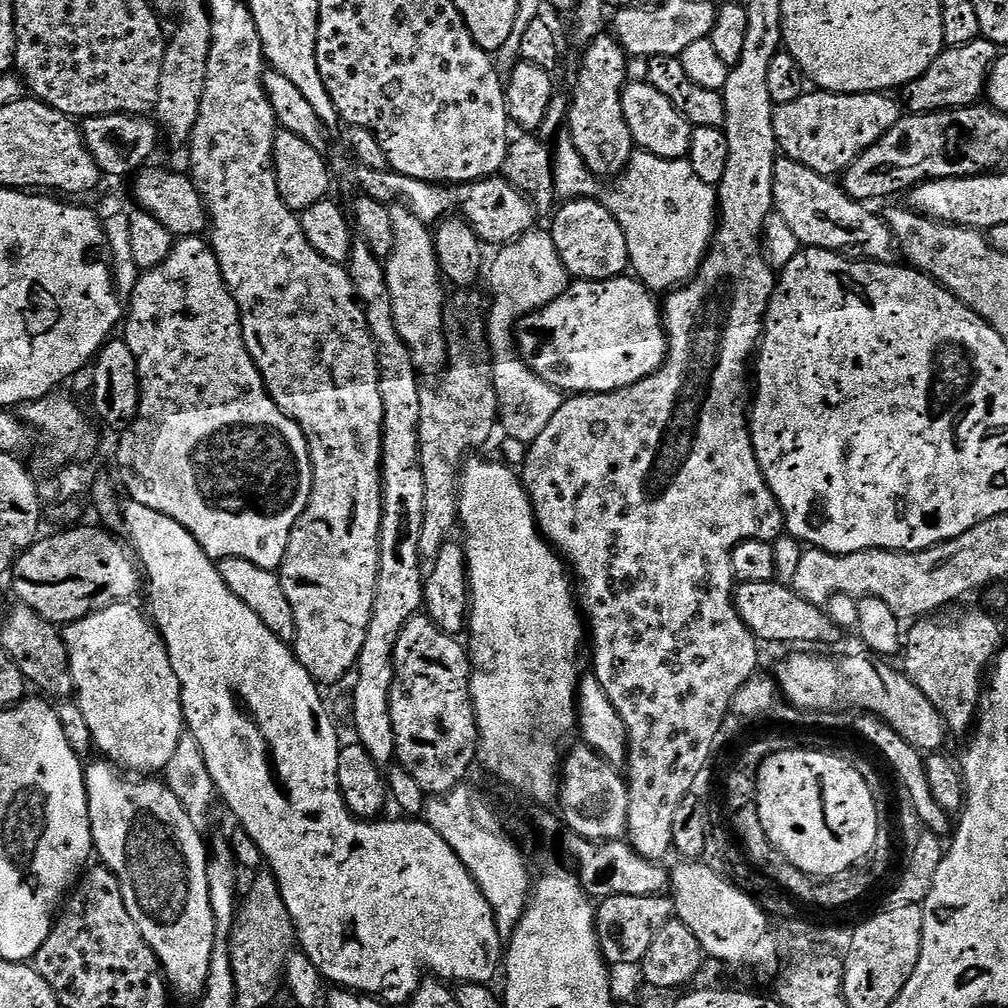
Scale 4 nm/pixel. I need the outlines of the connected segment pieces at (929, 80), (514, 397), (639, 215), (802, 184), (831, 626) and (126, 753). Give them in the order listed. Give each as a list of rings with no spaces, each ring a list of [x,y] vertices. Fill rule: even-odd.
[[[983,38],[957,48],[945,47],[938,58],[914,82],[903,89],[902,100],[912,114],[946,112],[950,108],[970,108],[985,95],[988,74],[998,57],[997,45]]]
[[[533,230],[527,232],[521,240],[516,240],[512,244],[503,245],[496,256],[496,261],[491,261],[490,272],[492,268],[492,300],[490,296],[490,307],[486,312],[486,344],[492,347],[492,360],[490,367],[492,369],[492,381],[496,387],[496,401],[500,404],[498,413],[498,424],[502,429],[503,435],[510,439],[530,445],[546,430],[550,418],[558,414],[558,410],[563,406],[565,397],[560,389],[550,386],[538,373],[528,366],[527,360],[523,359],[518,351],[517,341],[514,339],[514,333],[518,325],[525,316],[531,316],[533,312],[540,311],[550,302],[554,302],[560,295],[568,289],[570,277],[558,250],[554,246],[551,235],[547,231]]]
[[[643,150],[633,151],[632,160],[619,177],[618,183],[620,192],[610,193],[606,203],[610,214],[614,214],[626,234],[631,271],[653,294],[667,294],[687,284],[704,265],[704,257],[712,246],[712,237],[718,223],[717,189],[702,182],[686,158],[681,161],[667,160]]]
[[[781,155],[774,166],[774,212],[786,222],[797,245],[804,248],[825,248],[827,252],[847,253],[855,246],[863,257],[875,263],[891,263],[896,256],[892,232],[883,217],[874,214],[865,203],[852,200],[835,179],[794,162]]]
[[[750,582],[735,589],[734,599],[740,617],[757,641],[765,645],[796,644],[792,646],[816,646],[812,644],[836,644],[842,629],[828,617],[819,604],[802,599],[789,585],[779,582]]]
[[[125,602],[123,604],[115,604],[114,606],[110,606],[106,610],[98,610],[97,612],[91,612],[89,616],[86,618],[82,618],[81,620],[76,620],[72,624],[63,625],[62,635],[64,637],[64,645],[66,646],[66,650],[68,651],[68,657],[70,658],[70,670],[72,671],[72,683],[74,685],[74,696],[78,701],[80,709],[82,710],[82,715],[86,718],[86,726],[90,726],[90,734],[92,735],[92,744],[95,747],[100,747],[102,751],[105,752],[107,759],[111,761],[111,763],[115,764],[117,768],[123,770],[128,774],[160,774],[165,771],[168,767],[168,763],[174,758],[174,754],[178,750],[178,742],[182,737],[186,734],[186,721],[184,718],[184,703],[182,702],[182,698],[180,697],[180,683],[178,682],[178,674],[174,674],[174,666],[172,665],[172,659],[170,658],[170,654],[168,653],[168,647],[164,644],[164,638],[160,634],[160,629],[157,627],[155,623],[147,615],[143,616],[142,613],[139,612],[138,609],[135,608],[135,603]]]

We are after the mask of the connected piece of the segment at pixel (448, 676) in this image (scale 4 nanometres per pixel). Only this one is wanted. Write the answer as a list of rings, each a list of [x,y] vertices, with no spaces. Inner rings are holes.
[[[417,614],[396,643],[396,677],[390,702],[396,735],[396,760],[430,796],[445,796],[459,787],[472,763],[478,760],[480,731],[476,725],[476,708],[472,705],[472,661],[469,649],[465,645],[463,648],[456,640],[459,639],[453,633],[441,630],[427,615]]]

